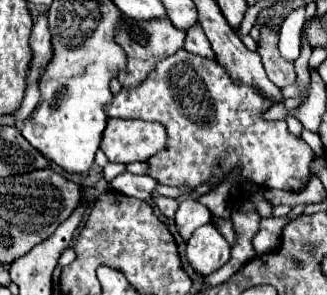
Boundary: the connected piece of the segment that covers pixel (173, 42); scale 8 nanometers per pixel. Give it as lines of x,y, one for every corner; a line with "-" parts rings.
123,16
123,30
119,30
119,44
127,52
127,72
119,74
121,86
137,88
149,76
149,72
155,70
157,62
173,56
177,50
183,48
183,40
185,32
175,28
167,18
155,22
135,22
133,18

